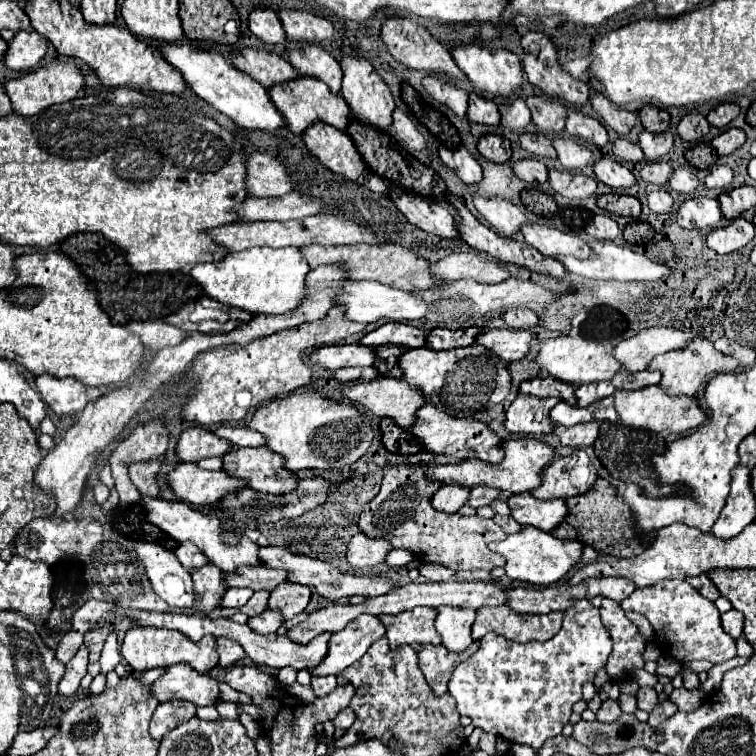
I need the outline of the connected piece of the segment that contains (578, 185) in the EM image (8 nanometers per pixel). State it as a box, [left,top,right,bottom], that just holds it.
[549,168,597,198]

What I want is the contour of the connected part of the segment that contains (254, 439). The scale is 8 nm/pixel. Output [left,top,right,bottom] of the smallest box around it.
[215,424,263,448]

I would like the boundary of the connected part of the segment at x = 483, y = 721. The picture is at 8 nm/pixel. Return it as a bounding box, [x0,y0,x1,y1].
[449,600,613,750]

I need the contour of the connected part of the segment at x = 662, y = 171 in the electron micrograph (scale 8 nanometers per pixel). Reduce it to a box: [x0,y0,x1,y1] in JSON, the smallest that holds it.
[639,162,673,188]

